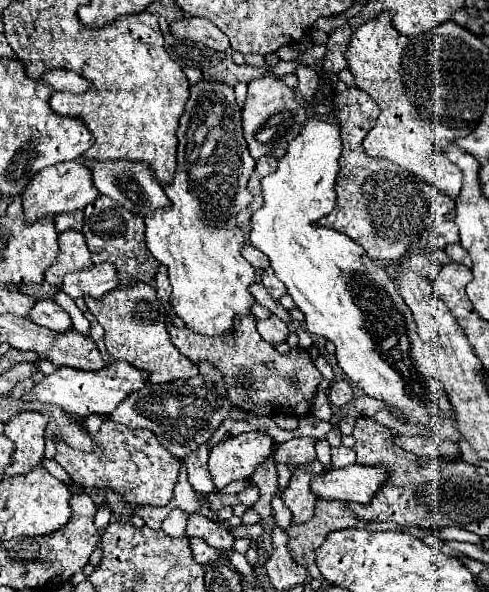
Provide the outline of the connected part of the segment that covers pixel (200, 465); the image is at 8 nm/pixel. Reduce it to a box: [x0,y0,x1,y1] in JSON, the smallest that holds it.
[183,444,213,494]

